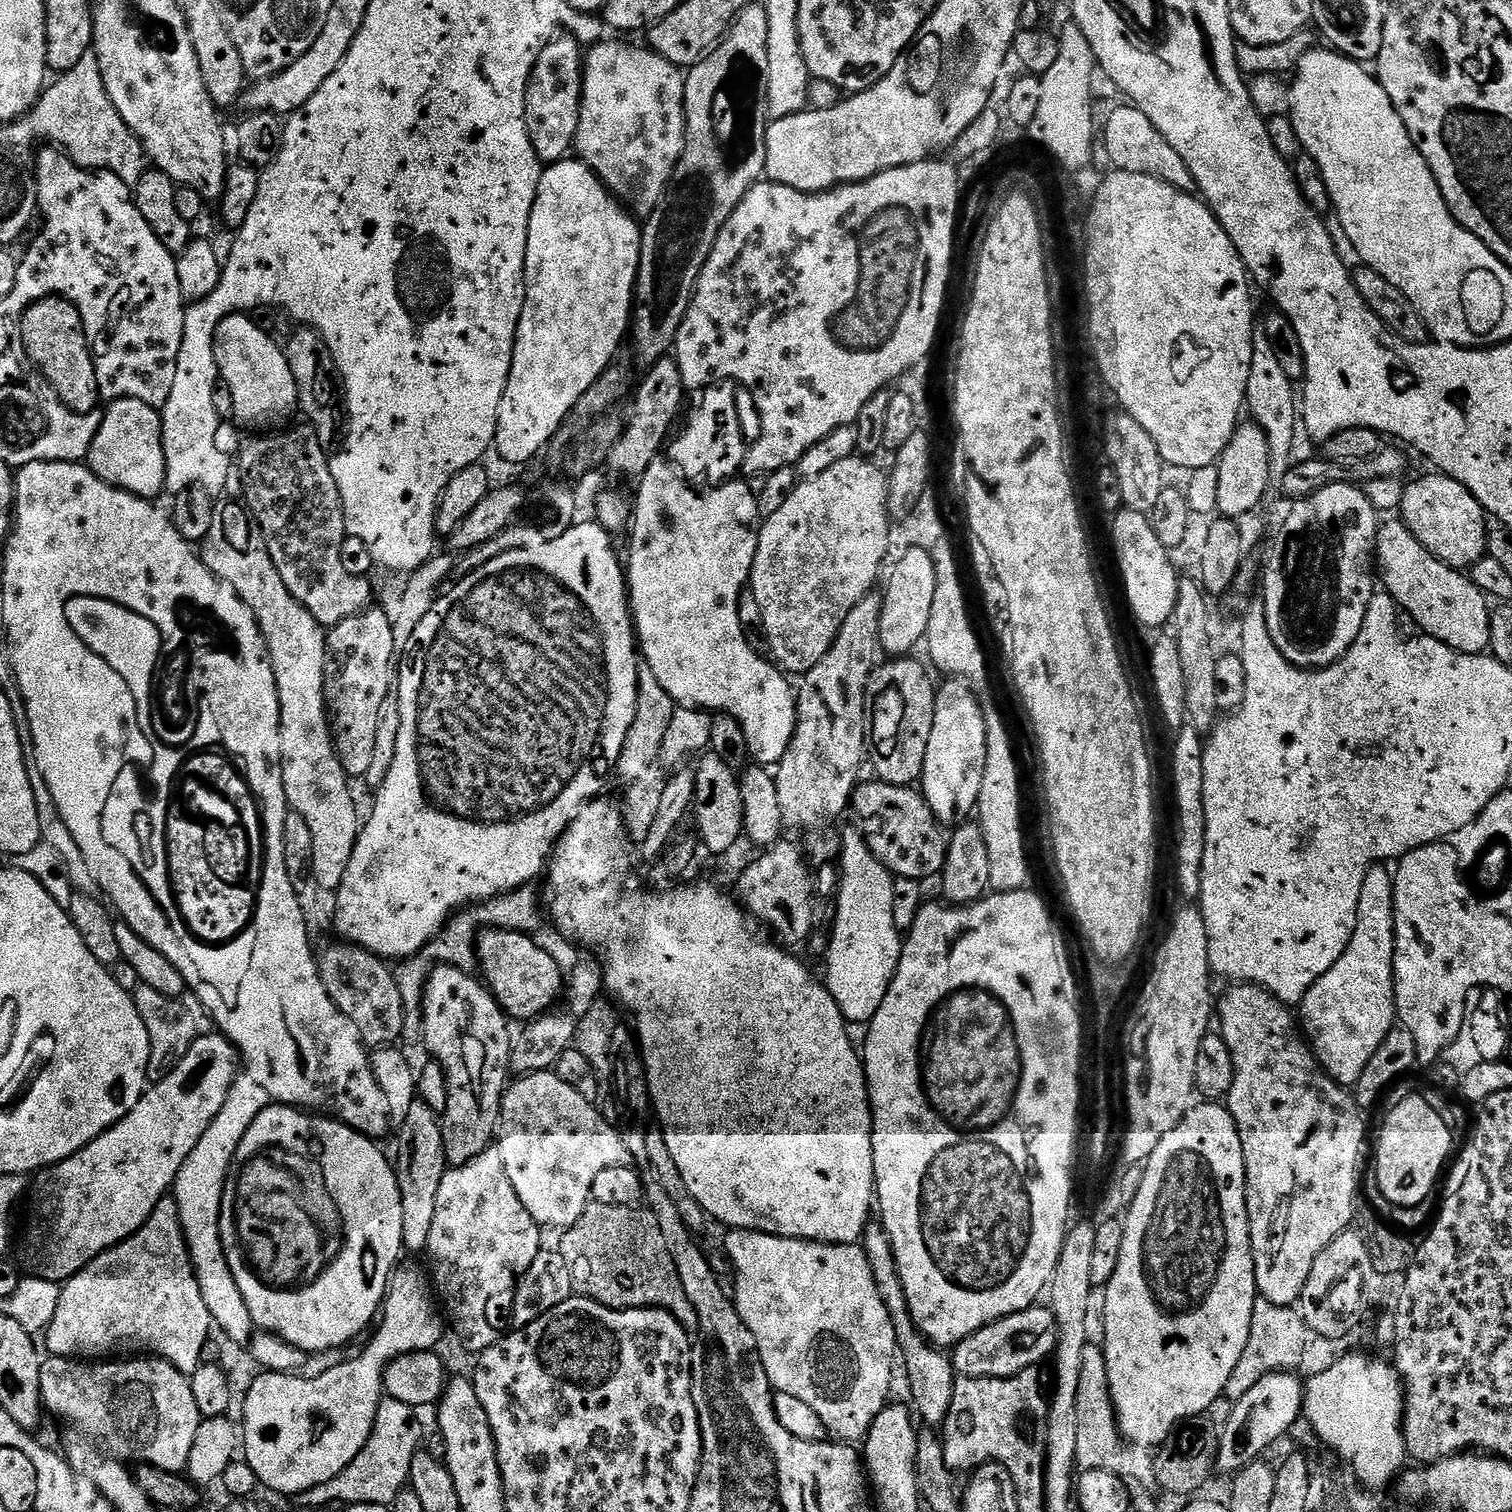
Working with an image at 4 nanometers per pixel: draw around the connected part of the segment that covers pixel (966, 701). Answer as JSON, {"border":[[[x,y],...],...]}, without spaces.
{"border":[[[960,678],[945,681],[936,688],[934,730],[930,730],[930,746],[926,746],[922,791],[941,825],[956,826],[967,821],[980,802],[986,770],[986,722],[968,683]]]}

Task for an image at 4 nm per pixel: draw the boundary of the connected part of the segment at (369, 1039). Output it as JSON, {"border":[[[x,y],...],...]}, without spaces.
{"border":[[[347,942],[335,943],[318,956],[320,977],[334,1006],[338,1006],[338,1010],[350,1018],[360,1040],[369,1049],[395,1045],[396,1039],[404,1032],[406,1017],[393,969],[373,952],[363,951]]]}

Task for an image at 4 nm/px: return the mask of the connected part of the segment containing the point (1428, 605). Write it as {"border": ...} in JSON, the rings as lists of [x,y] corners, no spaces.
{"border":[[[1403,519],[1385,520],[1388,521],[1385,524],[1383,521],[1376,530],[1374,557],[1383,591],[1390,593],[1397,605],[1412,615],[1423,635],[1433,636],[1438,642],[1466,654],[1487,653],[1492,617],[1489,597],[1480,592],[1463,571],[1451,568],[1426,550],[1426,546],[1422,546],[1422,542],[1418,542],[1404,525]]]}

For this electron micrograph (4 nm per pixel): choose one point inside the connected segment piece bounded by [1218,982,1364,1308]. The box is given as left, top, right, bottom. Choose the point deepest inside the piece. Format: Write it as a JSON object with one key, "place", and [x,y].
{"place":[1301,1164]}

